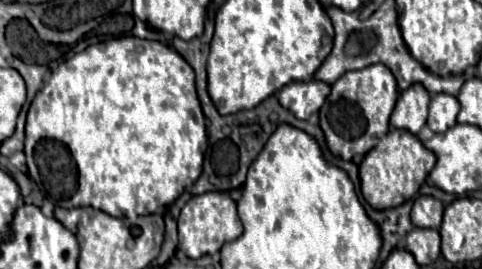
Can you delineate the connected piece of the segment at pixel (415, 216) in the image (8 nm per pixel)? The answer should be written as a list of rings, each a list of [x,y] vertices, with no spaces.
[[[420,195],[414,199],[414,205],[412,205],[412,223],[416,227],[438,229],[442,223],[442,213],[444,213],[442,201],[438,201],[436,197]]]

